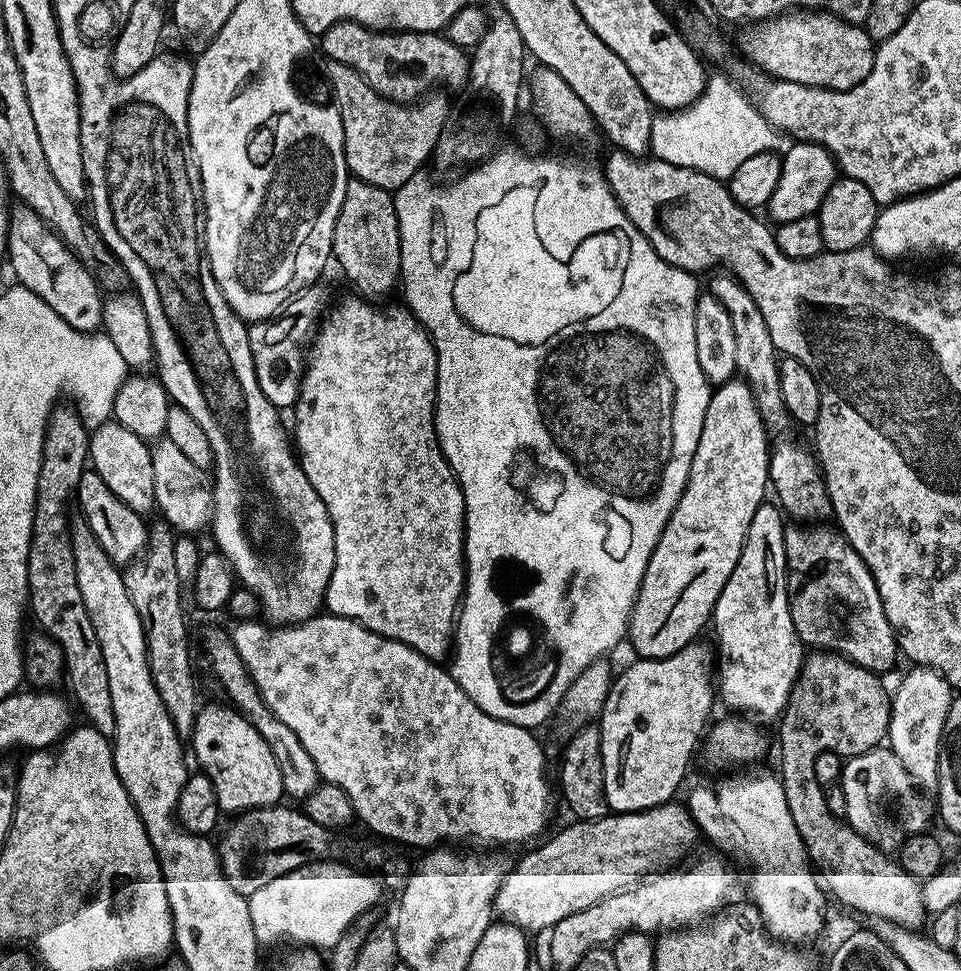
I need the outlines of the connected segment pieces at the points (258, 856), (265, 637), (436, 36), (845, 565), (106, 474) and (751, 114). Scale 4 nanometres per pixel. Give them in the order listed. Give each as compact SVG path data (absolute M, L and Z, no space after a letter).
M283 803L274 804L271 808L251 808L249 812L241 812L235 817L236 820L224 832L224 837L218 840L218 851L220 853L220 865L226 874L226 878L230 882L230 886L234 886L234 890L238 890L238 894L249 897L254 894L254 890L262 890L262 886L266 886L269 882L274 882L274 878L282 878L282 874L290 874L294 870L298 870L304 864L319 862L321 860L331 860L333 858L344 857L347 863L352 866L359 866L361 869L367 870L372 874L382 875L382 884L385 889L399 889L403 885L406 877L410 872L410 864L396 857L397 849L389 846L383 839L368 838L372 840L335 840L333 829L318 826L318 822L314 822L299 807L284 808Z
M317 614L300 624L273 626L271 623L255 619L241 620L231 626L233 628L230 628L230 635L234 650L238 652L238 658L242 658L266 706L282 722L286 722L286 726L290 726L294 734L298 734L302 746L306 746L310 758L314 758L314 766L318 766L321 781L342 786L342 790L346 790L356 811L355 819L361 820L372 831L369 833L397 845L409 844L412 848L420 848L419 850L431 850L449 842L456 842L452 840L469 840L472 843L469 845L472 846L524 844L527 840L534 839L547 826L548 815L552 812L554 788L553 785L552 788L548 785L548 772L544 769L544 748L536 741L537 733L531 728L514 726L510 722L490 718L490 714L483 712L466 694L466 690L458 686L447 667L439 668L434 661L427 660L416 646L403 640L386 638L382 632L372 632L356 620L331 614Z
M343 20L338 22L334 26L330 26L326 29L323 36L319 37L318 48L328 55L327 59L331 62L342 62L346 66L350 66L354 70L358 70L358 74L362 74L362 78L366 78L366 82L371 86L379 96L384 96L387 100L394 100L397 102L415 102L431 93L436 89L449 90L448 88L460 88L463 89L468 82L468 72L470 69L470 56L465 49L454 46L454 42L448 40L447 35L440 32L394 32L391 30L377 30L374 28L367 28L362 26L358 22L353 20Z
M788 526L784 530L788 559L788 605L794 630L798 630L800 641L809 649L834 652L866 670L885 674L895 666L898 649L896 636L882 610L882 598L878 594L874 578L864 565L864 560L858 558L843 535L824 527L828 526Z
M115 418L98 425L88 441L88 459L91 471L97 472L102 482L106 482L106 486L110 486L110 490L114 490L114 494L130 506L130 510L148 514L156 508L152 449L149 441L138 438L134 430L126 430L126 426L119 424Z
M727 73L707 77L704 92L688 108L679 110L664 110L652 118L652 147L651 151L658 154L659 159L670 162L674 166L686 166L698 170L702 174L710 174L716 180L727 182L746 162L746 158L754 158L754 154L774 152L777 154L788 152L792 148L793 140L787 133L777 132L768 124L756 108L751 99L744 97L744 92L734 84Z

